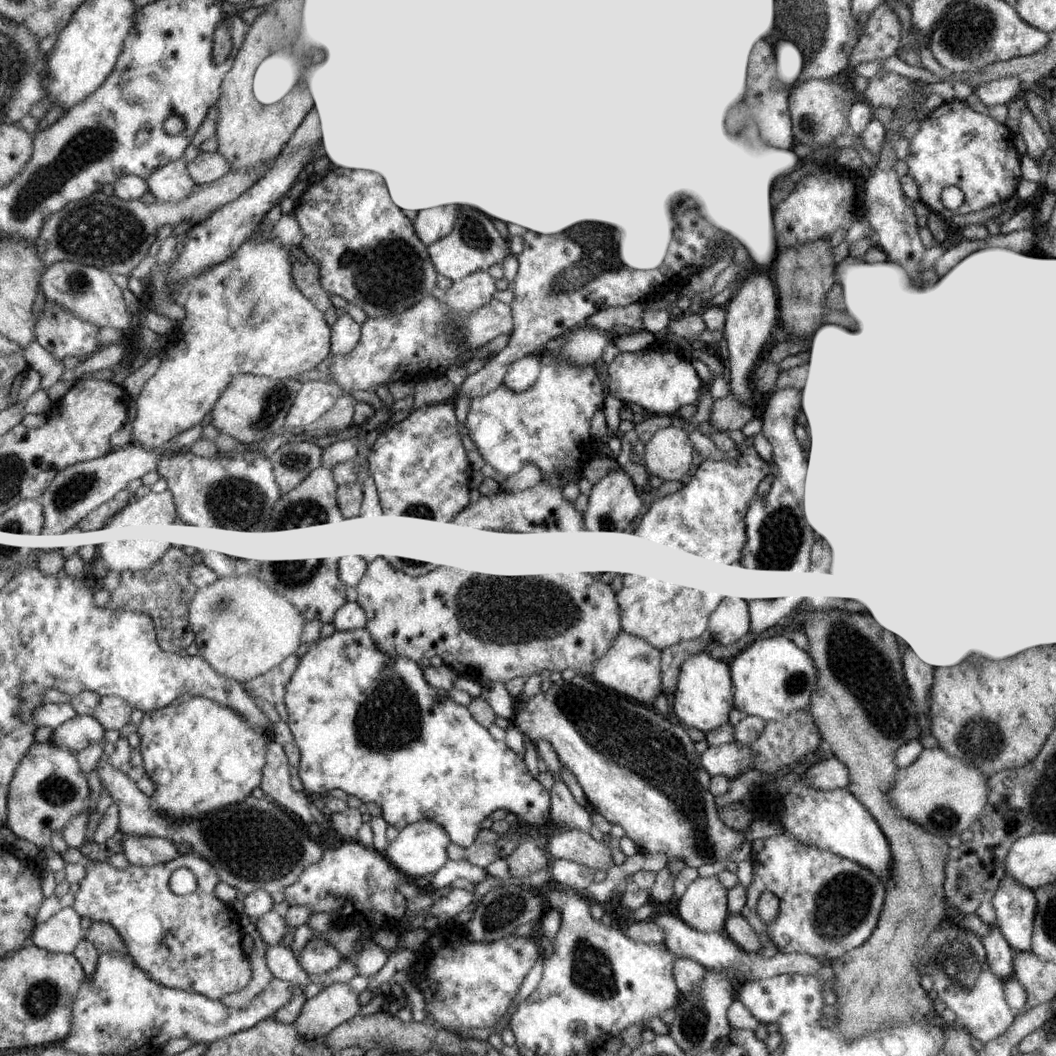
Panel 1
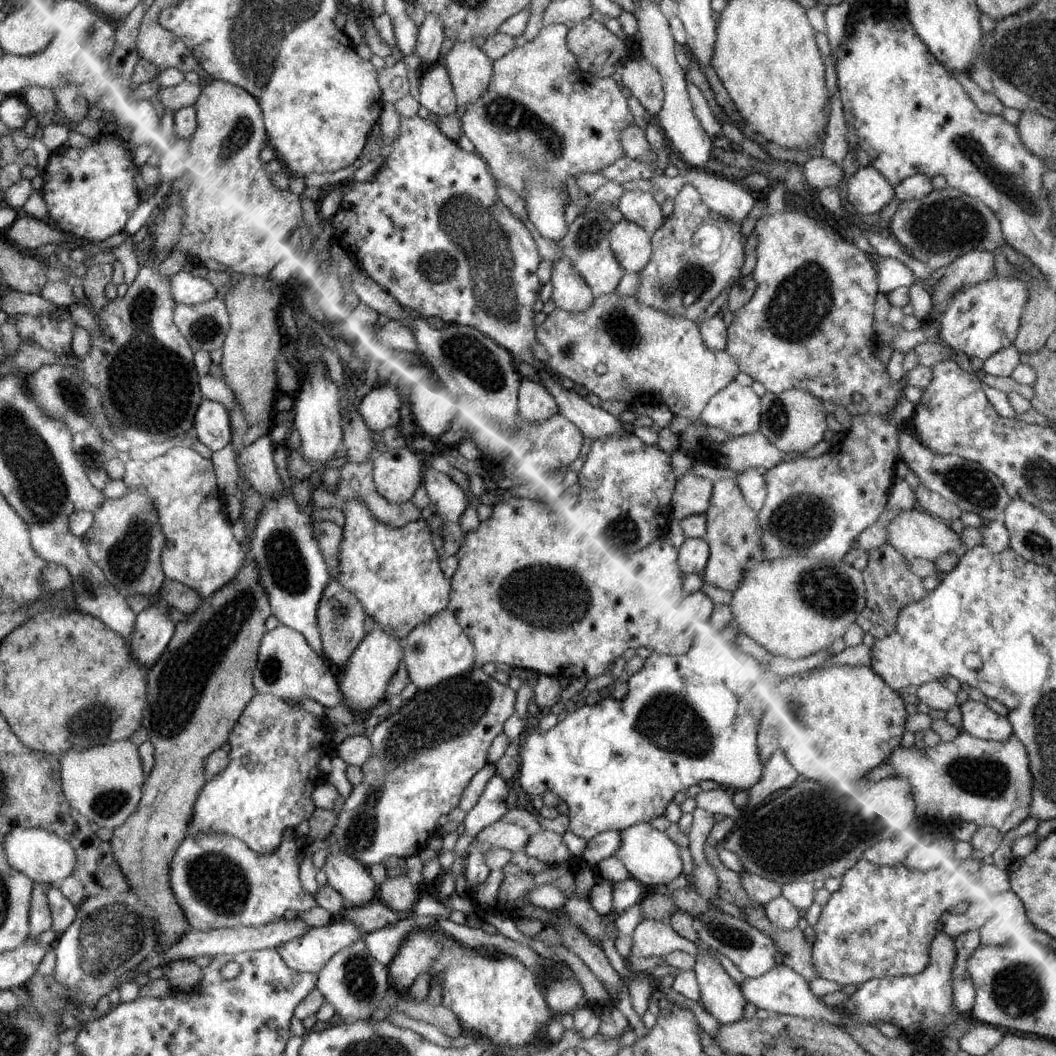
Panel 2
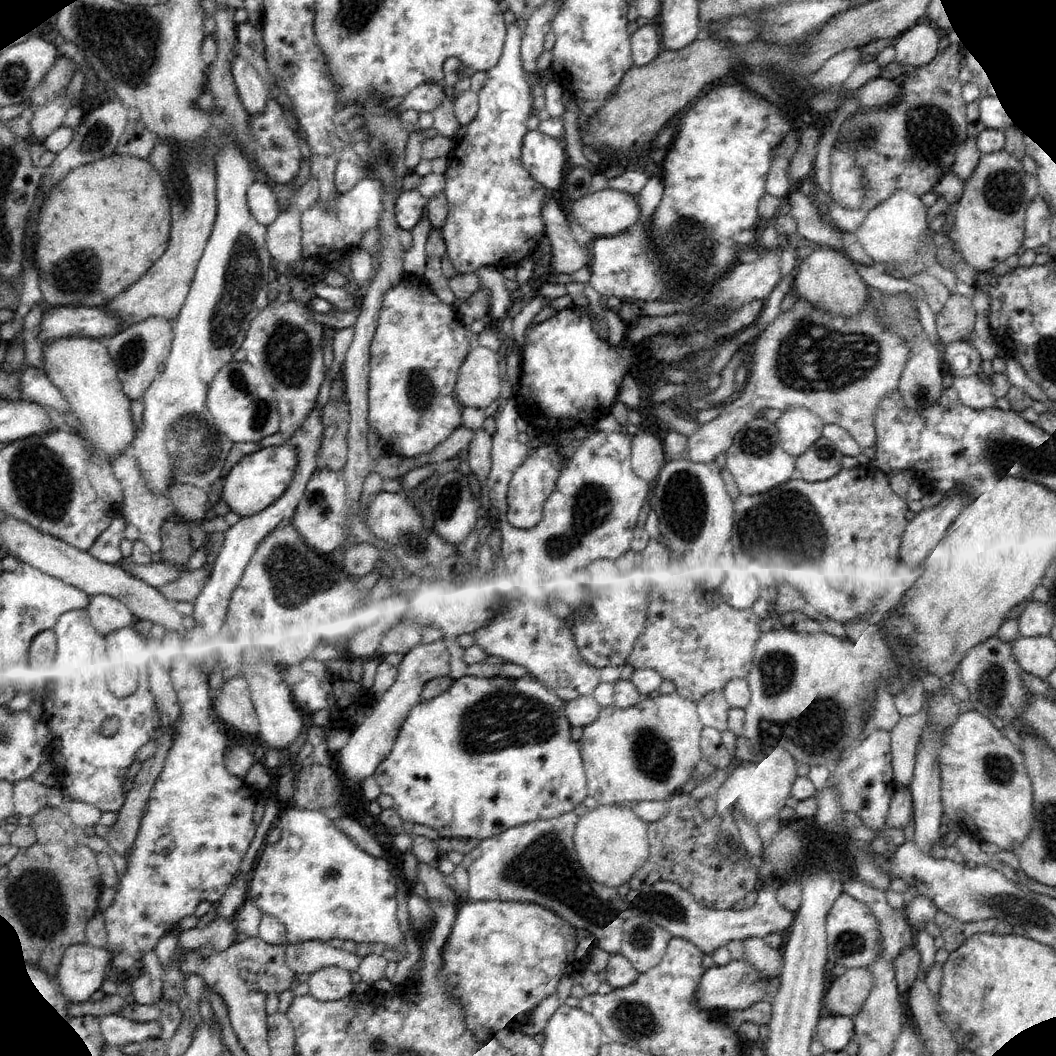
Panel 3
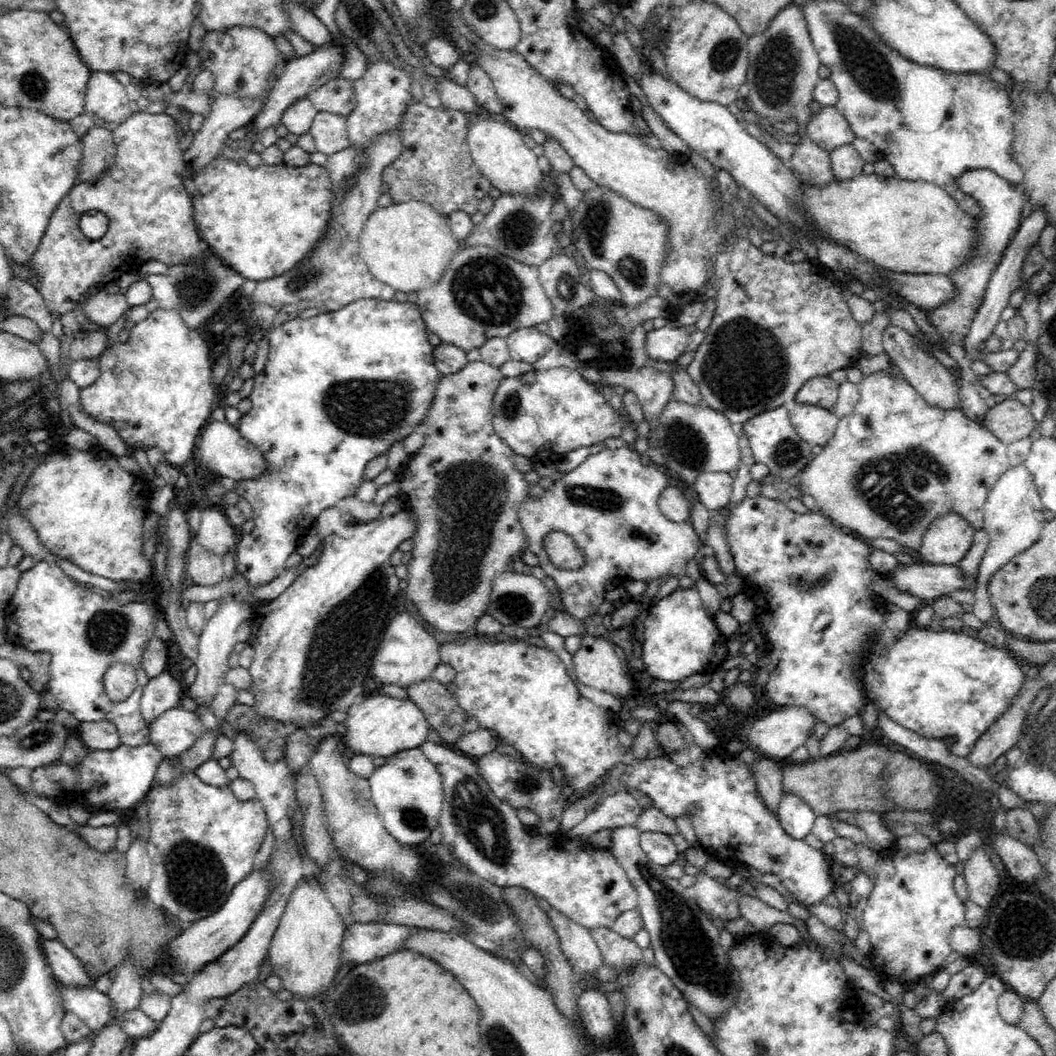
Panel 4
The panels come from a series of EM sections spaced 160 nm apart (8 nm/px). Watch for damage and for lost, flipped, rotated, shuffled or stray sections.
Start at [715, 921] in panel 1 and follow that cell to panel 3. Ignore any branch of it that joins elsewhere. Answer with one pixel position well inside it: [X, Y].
[106, 615]

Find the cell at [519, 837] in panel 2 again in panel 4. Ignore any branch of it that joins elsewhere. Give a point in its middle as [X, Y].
[217, 638]

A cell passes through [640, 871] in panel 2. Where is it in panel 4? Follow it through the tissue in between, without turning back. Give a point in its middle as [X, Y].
[222, 451]

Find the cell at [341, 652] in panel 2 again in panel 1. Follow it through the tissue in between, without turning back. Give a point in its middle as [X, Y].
[728, 622]

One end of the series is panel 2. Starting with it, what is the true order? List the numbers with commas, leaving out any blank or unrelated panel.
2, 1, 4, 3

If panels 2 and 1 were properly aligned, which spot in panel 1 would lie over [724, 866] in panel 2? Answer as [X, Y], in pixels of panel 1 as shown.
[335, 870]

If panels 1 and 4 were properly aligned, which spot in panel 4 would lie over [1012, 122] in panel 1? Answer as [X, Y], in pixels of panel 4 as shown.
[953, 975]

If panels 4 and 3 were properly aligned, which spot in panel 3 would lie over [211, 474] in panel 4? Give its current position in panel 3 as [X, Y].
[315, 778]

